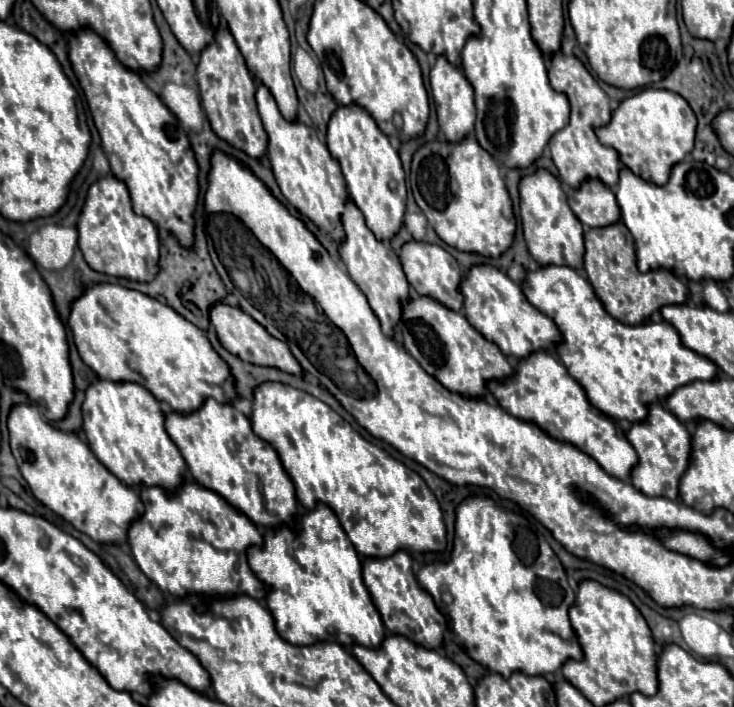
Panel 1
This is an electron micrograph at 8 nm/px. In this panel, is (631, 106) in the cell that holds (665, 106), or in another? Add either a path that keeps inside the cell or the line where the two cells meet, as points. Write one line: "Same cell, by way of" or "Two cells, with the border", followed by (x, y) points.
Same cell, by way of (654, 98)

